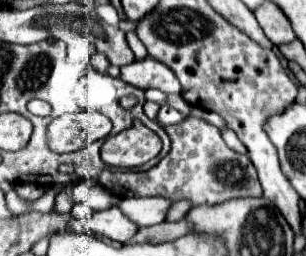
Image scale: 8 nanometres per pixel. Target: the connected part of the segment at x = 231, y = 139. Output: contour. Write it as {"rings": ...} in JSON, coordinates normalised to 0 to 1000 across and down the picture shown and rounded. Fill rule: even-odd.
{"rings":[[[735,504],[735,512],[729,512],[729,551],[735,551],[761,590],[775,590],[775,598],[807,598],[801,566],[775,543],[775,527],[768,527],[755,504]]]}

